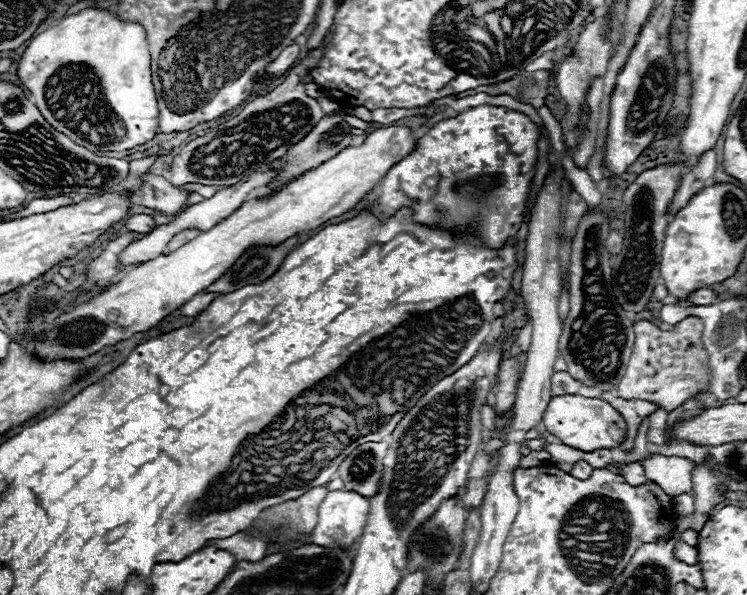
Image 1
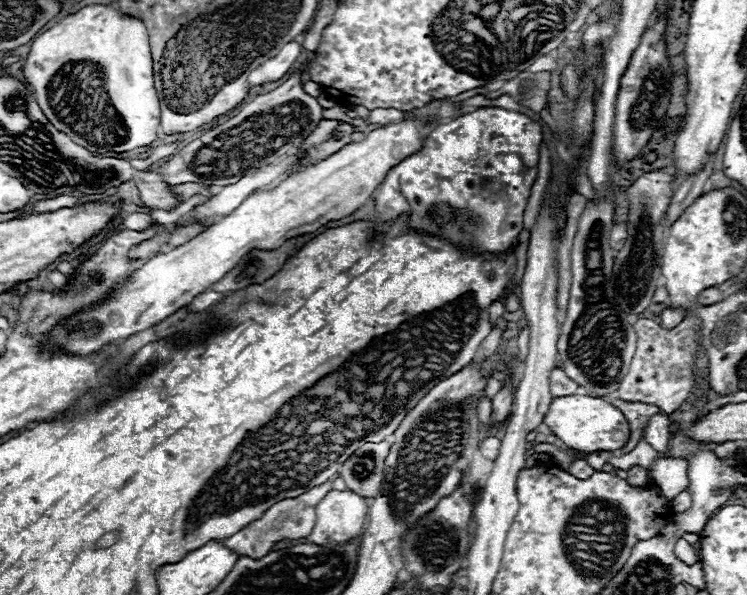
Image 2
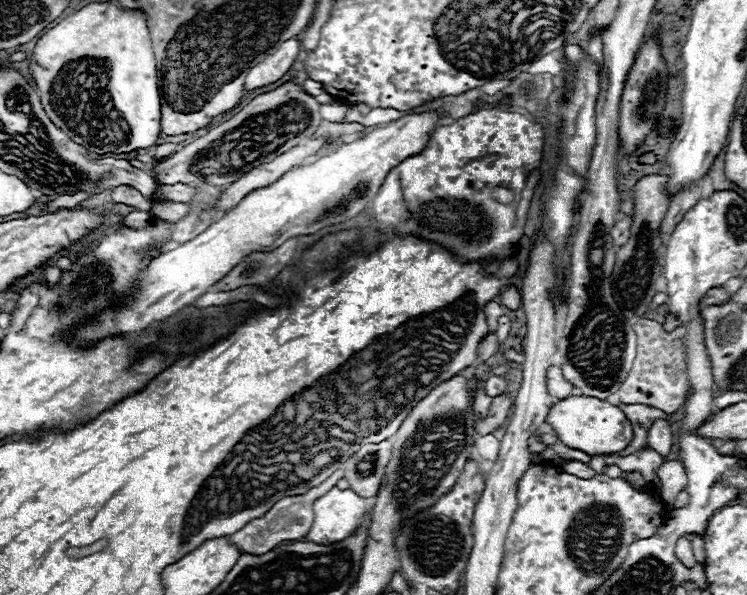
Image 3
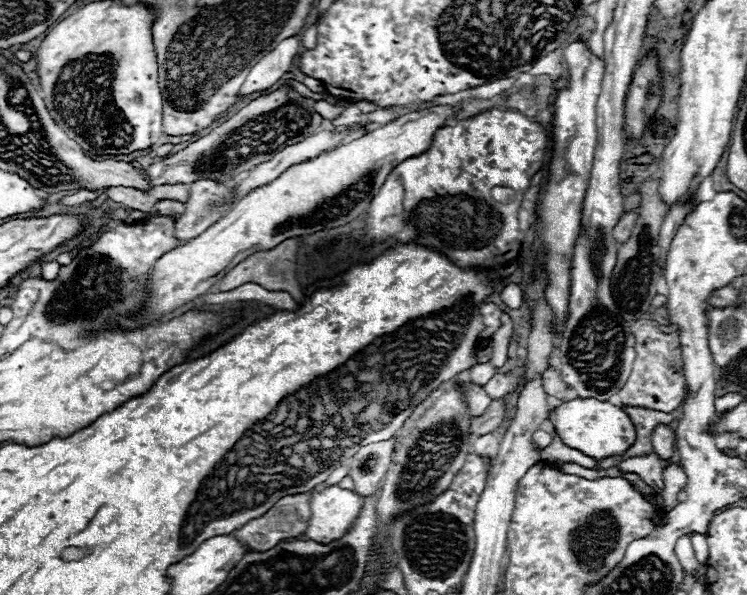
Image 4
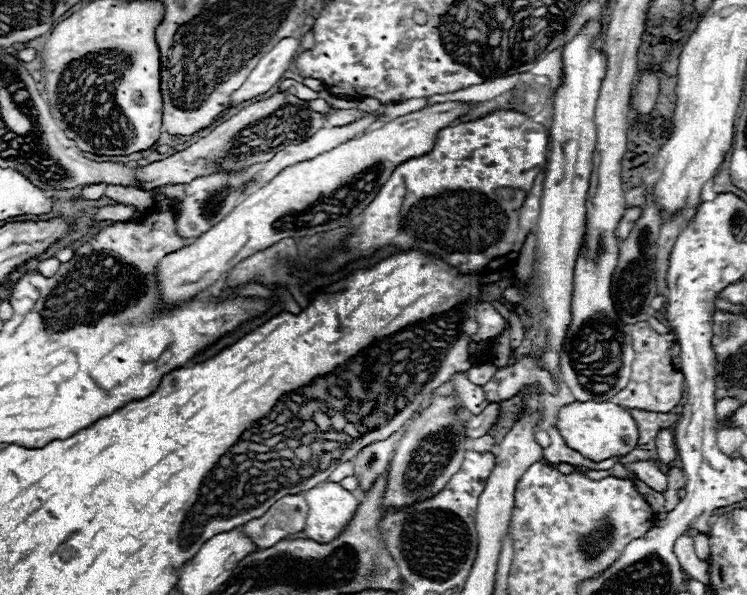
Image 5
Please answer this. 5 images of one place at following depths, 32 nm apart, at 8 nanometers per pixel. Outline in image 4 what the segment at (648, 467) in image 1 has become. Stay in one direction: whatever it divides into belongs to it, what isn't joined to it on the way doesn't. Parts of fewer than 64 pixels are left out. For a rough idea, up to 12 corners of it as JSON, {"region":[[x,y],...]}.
{"region":[[666,464],[664,510],[678,504],[678,492],[686,486],[680,464]]}

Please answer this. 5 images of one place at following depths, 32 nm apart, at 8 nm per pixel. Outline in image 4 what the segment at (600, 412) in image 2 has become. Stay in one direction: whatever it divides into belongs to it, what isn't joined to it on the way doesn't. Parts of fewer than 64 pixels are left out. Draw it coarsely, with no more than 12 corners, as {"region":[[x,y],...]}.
{"region":[[610,402],[556,408],[562,442],[602,460],[636,442],[630,416]]}

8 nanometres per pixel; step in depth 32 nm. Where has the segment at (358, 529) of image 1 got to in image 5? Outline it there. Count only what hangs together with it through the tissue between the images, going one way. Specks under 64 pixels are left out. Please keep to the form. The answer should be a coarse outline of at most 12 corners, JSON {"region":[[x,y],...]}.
{"region":[[338,482],[304,492],[304,536],[334,540],[358,508]]}

